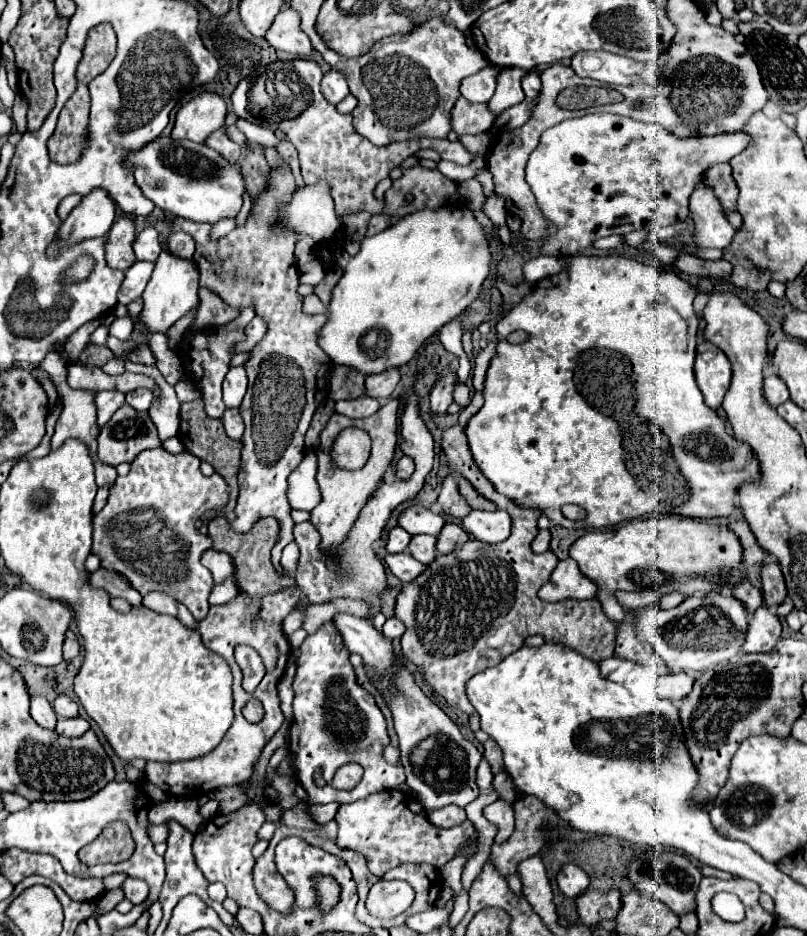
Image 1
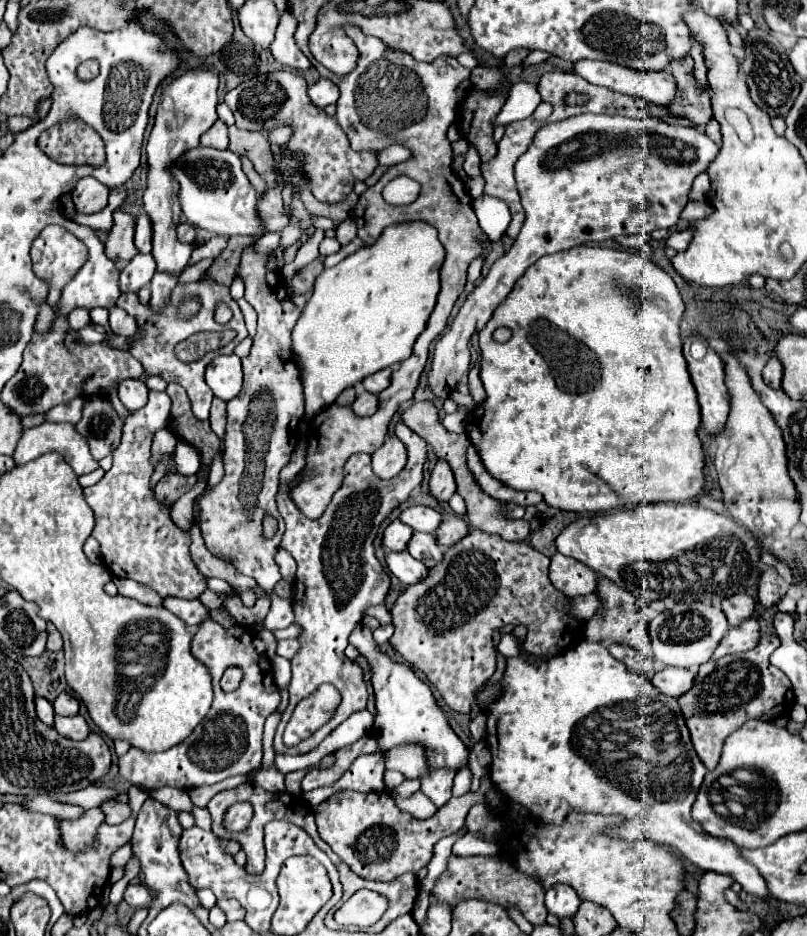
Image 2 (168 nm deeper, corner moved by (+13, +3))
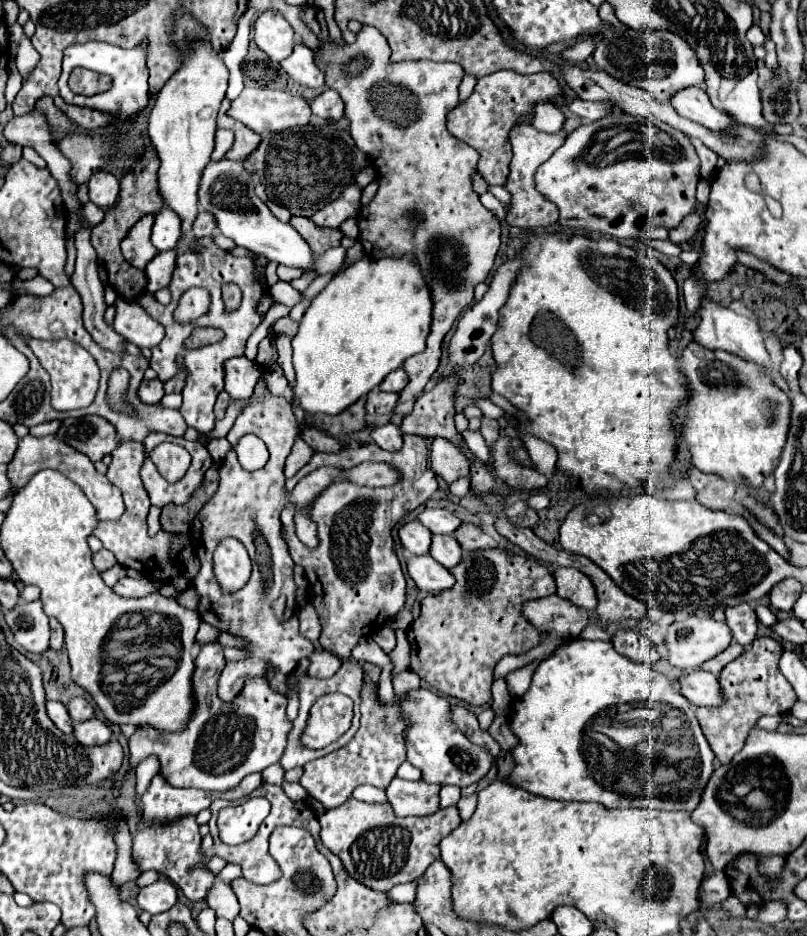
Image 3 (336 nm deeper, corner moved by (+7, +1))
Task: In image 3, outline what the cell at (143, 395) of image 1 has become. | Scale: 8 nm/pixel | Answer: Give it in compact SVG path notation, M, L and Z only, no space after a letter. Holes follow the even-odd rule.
M154 379L154 381L142 381L140 387L138 387L138 397L142 403L148 403L148 405L156 405L160 403L160 399L164 397L164 389L162 389L162 381L160 379Z

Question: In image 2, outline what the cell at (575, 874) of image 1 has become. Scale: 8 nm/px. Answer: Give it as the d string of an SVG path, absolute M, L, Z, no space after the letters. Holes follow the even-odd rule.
M554 885L546 891L544 905L546 905L548 913L556 915L558 919L566 919L566 917L572 919L578 911L580 899L570 885Z

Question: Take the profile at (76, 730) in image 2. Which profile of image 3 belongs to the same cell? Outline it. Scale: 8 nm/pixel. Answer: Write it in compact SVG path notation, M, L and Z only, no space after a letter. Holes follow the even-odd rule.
M88 719L88 721L74 721L74 739L84 745L84 747L92 747L92 745L104 745L108 743L112 731L106 723L98 721L98 719Z

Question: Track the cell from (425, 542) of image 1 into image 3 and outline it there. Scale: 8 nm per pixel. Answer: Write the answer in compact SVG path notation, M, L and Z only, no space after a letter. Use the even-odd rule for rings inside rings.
M432 535L430 557L434 557L442 567L452 569L462 559L462 549L452 535Z

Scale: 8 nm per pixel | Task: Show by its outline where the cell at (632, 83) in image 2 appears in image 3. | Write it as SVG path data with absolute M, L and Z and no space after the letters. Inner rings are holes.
M686 87L682 91L676 91L670 97L670 103L682 117L692 119L712 131L724 131L726 127L734 125L734 121L728 119L724 111L716 111L716 107L712 107L702 87Z

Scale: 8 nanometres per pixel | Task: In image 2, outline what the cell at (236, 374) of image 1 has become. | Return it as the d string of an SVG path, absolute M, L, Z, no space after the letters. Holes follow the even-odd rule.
M218 355L206 367L206 383L216 397L230 401L242 389L242 365L236 355Z

